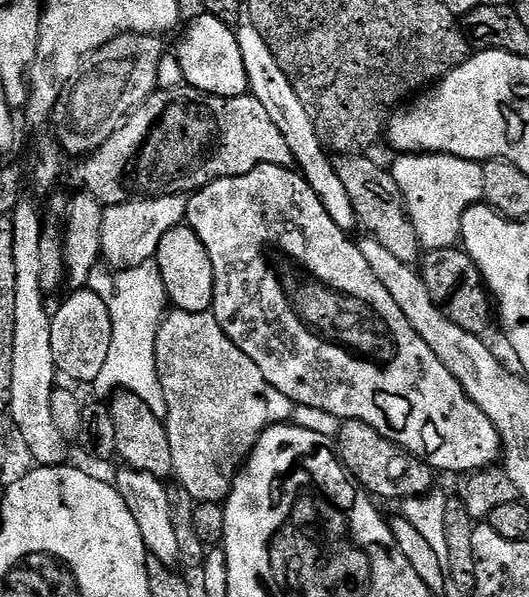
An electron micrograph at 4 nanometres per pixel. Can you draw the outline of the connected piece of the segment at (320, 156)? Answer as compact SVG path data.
M244 25L236 30L236 39L238 48L242 48L242 64L246 64L248 89L252 97L259 100L262 108L266 108L266 113L269 114L270 120L274 120L278 132L282 132L286 144L290 144L295 169L308 181L310 188L314 188L318 200L322 200L322 208L330 212L330 220L334 220L338 228L352 232L352 229L357 229L358 226L354 204L350 204L350 195L347 194L342 180L338 180L335 161L321 142L314 128L314 120L310 120L302 100L298 100L298 92L294 92L286 72L282 72L278 60L274 60L274 52L270 52L270 44L266 44L266 40L256 26Z

